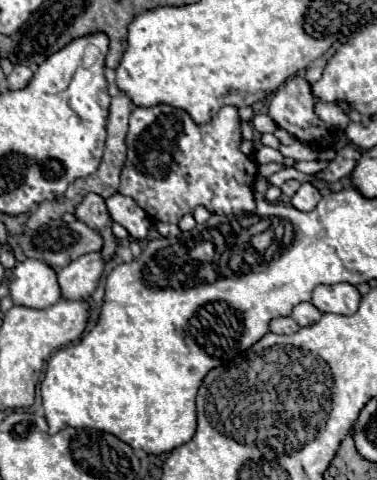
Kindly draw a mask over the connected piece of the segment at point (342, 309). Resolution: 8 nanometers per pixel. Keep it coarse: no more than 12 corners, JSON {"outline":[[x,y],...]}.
{"outline":[[351,284],[317,286],[311,302],[321,312],[351,316],[361,294]]}

